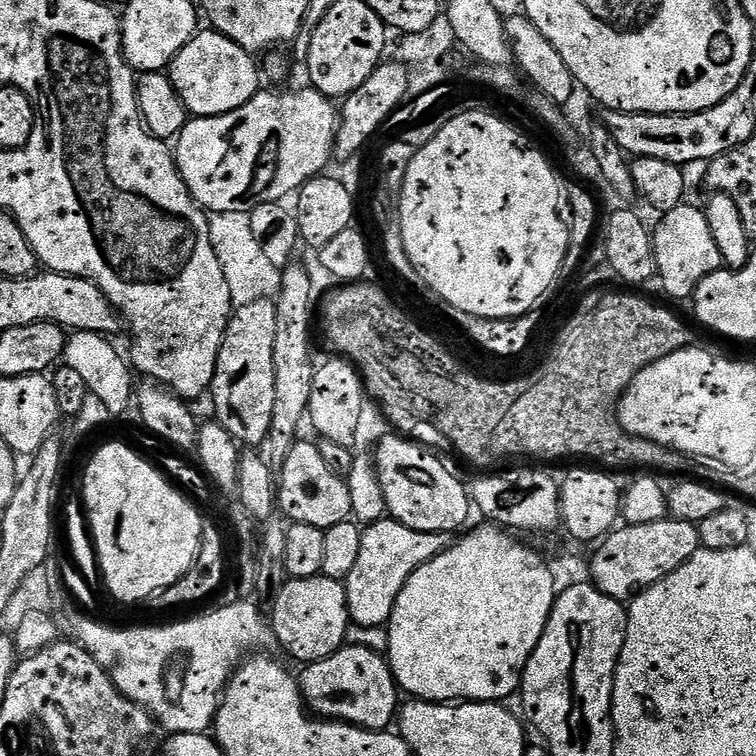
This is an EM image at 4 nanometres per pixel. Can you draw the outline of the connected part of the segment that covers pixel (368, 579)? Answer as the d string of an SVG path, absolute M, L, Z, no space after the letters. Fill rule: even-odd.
M391 518L367 525L362 531L358 562L354 570L350 570L347 580L343 581L351 623L363 628L385 627L392 617L394 602L412 571L442 554L453 543L453 537L447 532L410 530L410 526Z

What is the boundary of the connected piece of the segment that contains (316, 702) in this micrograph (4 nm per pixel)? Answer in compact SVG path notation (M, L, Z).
M348 644L330 654L330 658L307 665L303 671L298 676L300 695L317 717L342 720L357 728L369 728L371 732L387 729L391 725L388 723L397 719L398 685L392 677L392 668L381 653L361 644Z

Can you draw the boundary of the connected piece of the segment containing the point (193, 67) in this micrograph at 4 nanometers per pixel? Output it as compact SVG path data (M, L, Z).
M215 30L197 31L190 43L172 60L170 75L174 90L182 98L184 107L193 117L221 116L235 108L241 108L261 91L261 73L253 53L247 52L230 38Z

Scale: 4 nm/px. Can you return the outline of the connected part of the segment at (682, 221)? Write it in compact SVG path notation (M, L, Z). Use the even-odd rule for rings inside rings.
M691 202L679 204L674 210L663 213L659 217L660 225L652 232L652 245L656 255L656 276L668 296L676 300L687 301L696 292L698 282L724 267L722 254L718 254L718 245L714 242L714 234L710 234L710 222L706 222L703 211L695 208Z

